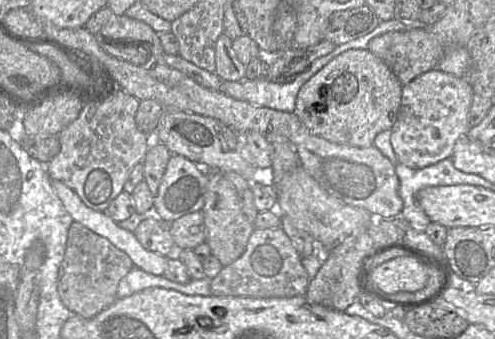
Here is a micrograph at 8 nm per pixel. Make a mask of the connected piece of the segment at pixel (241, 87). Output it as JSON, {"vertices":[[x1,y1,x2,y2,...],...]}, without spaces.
{"vertices":[[392,19,389,21,381,21,376,29,374,29,369,34,358,38,356,40,350,41,348,43,344,43,340,46,337,46,331,53,315,60,310,68,298,75,295,80,290,83,280,84,276,82,272,82,267,79,256,79,256,80,242,80,240,82,230,82,223,81,219,91,223,94,226,94,232,98,235,98,238,101,247,102,253,106,257,107,266,107,270,109,274,109,281,112,294,113,296,107,297,95,300,88,318,71,320,71,323,67,325,67,330,61,339,56,340,54,348,51,348,50,368,50,369,43,374,38,390,33,390,32,399,32,399,31,407,31,416,27,426,27,430,25,422,25,420,22,403,22,398,19]]}

